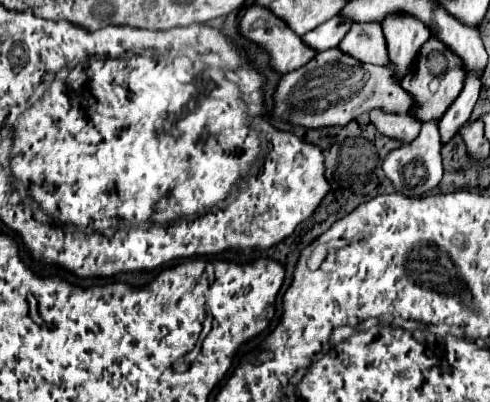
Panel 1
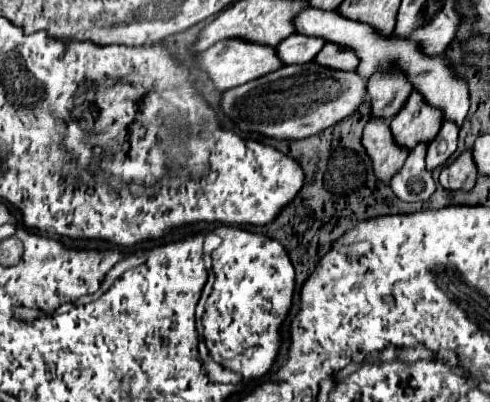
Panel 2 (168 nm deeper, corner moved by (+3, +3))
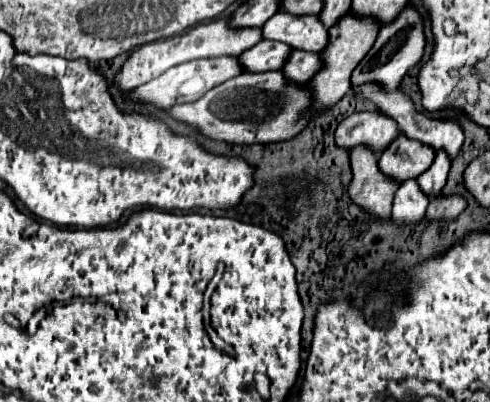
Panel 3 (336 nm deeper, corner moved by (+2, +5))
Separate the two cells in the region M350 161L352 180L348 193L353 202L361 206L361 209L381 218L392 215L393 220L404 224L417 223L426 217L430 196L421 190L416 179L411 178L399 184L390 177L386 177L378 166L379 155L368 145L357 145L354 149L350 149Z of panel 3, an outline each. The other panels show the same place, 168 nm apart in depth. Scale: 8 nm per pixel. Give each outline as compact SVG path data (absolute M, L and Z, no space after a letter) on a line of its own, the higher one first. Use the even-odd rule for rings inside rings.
M368 145L350 149L352 180L349 195L353 202L371 215L392 215L392 205L399 183L381 173L379 155Z
M416 179L399 184L392 205L392 218L399 223L417 223L426 217L430 196L418 186Z

